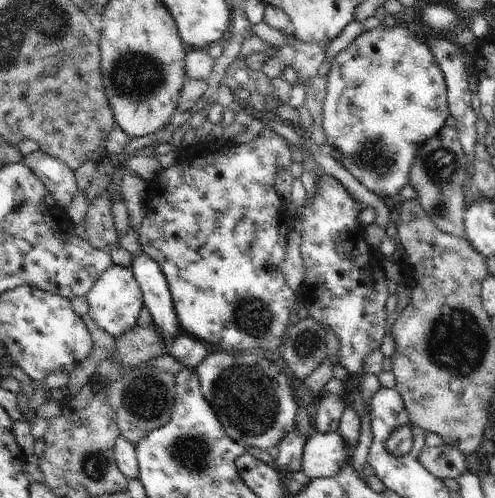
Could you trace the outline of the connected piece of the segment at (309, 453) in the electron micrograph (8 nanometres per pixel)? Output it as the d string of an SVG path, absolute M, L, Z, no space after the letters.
M338 431L331 433L313 432L310 435L304 445L303 459L302 459L302 471L313 479L325 479L332 477L340 472L340 469L346 464L349 458L347 453L347 445L343 438L338 434Z

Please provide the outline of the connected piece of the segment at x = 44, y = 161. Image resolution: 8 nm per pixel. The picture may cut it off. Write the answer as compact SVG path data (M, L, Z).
M40 149L23 156L22 162L44 183L58 204L67 210L77 191L74 171L65 162Z

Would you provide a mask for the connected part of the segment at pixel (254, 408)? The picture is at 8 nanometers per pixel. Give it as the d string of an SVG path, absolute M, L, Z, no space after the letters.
M260 352L212 353L196 370L204 398L235 441L267 451L296 429L296 391L282 367Z

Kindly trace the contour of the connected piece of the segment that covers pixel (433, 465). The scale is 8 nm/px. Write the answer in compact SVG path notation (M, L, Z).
M443 442L437 447L424 447L419 454L421 465L436 478L446 480L446 478L456 478L466 468L466 456L455 446L450 446Z

